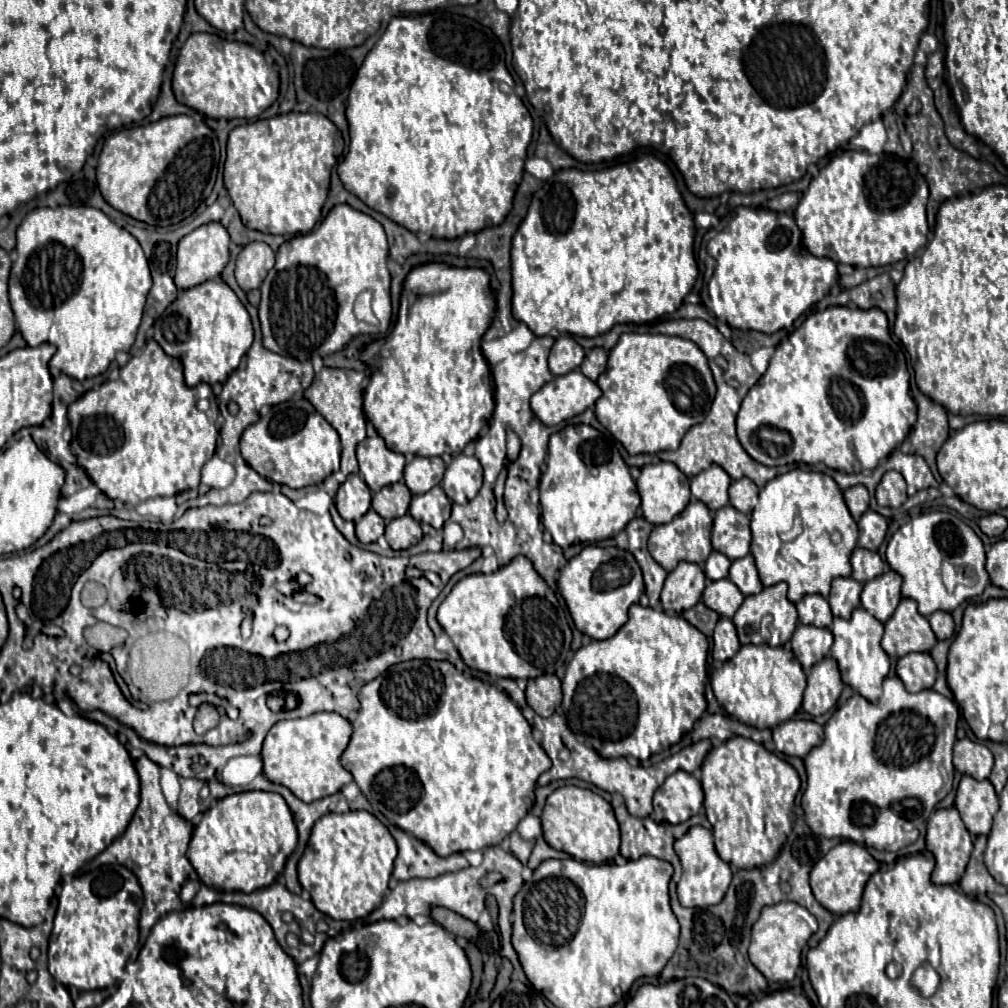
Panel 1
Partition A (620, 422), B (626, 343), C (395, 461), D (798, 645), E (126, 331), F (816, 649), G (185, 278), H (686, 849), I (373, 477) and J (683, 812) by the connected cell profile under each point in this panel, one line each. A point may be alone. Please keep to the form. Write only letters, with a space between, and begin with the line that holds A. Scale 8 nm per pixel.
A B
C I
D F
E
G
H
J

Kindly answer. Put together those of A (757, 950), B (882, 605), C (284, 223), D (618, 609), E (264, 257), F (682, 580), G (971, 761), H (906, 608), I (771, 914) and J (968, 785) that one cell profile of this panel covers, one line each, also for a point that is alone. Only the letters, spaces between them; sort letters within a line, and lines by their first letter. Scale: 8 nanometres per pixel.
A I
B
C
D
E
F
G
H
J

